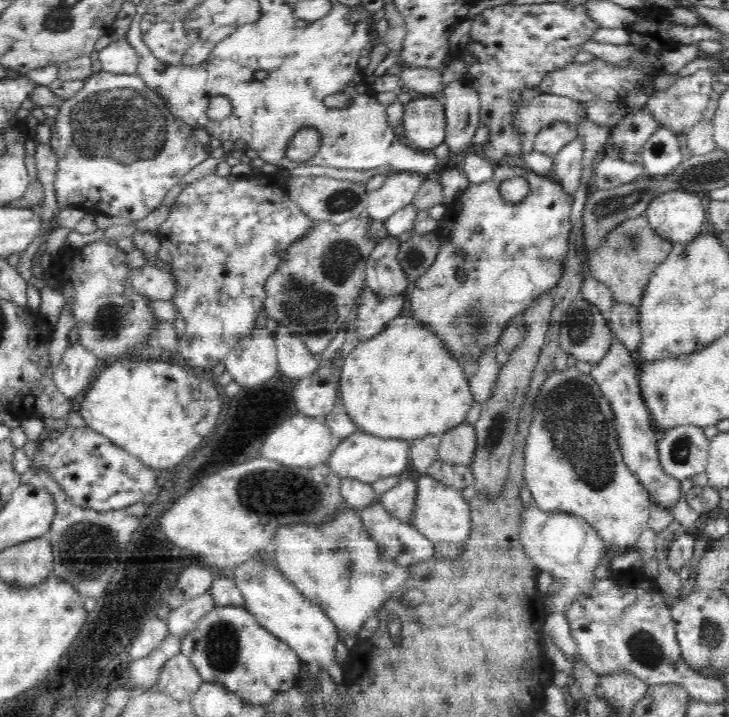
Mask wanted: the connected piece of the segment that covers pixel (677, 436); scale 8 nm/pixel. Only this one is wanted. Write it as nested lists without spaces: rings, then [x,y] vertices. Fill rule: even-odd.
[[[674,426],[658,437],[658,456],[668,476],[680,482],[705,472],[710,440],[699,426]]]

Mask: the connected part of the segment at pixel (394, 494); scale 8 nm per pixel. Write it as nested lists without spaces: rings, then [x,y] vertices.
[[[402,479],[394,487],[380,495],[382,506],[400,522],[411,519],[417,495],[414,479]]]

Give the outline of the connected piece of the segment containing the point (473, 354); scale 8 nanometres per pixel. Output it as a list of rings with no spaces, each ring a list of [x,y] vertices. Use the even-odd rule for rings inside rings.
[[[498,165],[494,167],[490,180],[482,184],[470,183],[464,194],[454,200],[453,207],[447,209],[445,218],[452,221],[453,228],[444,234],[434,264],[411,285],[407,299],[413,316],[436,334],[447,351],[461,364],[470,358],[480,358],[490,344],[497,345],[506,324],[514,316],[522,314],[532,300],[560,282],[573,228],[570,220],[572,203],[572,196],[552,177],[538,176],[523,168]],[[514,176],[527,180],[531,188],[524,200],[516,204],[506,202],[500,195],[500,184]],[[458,270],[466,272],[464,282],[458,282]]]

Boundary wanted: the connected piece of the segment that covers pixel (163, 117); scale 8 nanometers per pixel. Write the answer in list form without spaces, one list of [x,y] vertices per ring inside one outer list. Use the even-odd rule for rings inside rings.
[[[102,69],[92,72],[85,82],[75,96],[62,104],[51,130],[49,146],[58,158],[54,180],[57,206],[60,209],[74,207],[85,213],[102,213],[110,217],[140,221],[161,206],[172,186],[180,184],[182,178],[194,166],[209,158],[209,155],[204,150],[205,146],[194,137],[196,128],[172,116],[167,102],[152,89],[148,89],[148,85],[137,73],[112,74]]]

